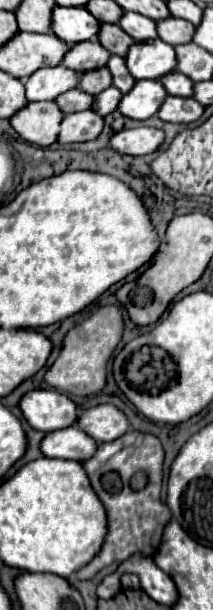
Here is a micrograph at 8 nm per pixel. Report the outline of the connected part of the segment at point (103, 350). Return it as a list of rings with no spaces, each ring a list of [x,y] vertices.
[[[105,305],[95,309],[85,321],[73,325],[65,337],[63,347],[59,349],[59,355],[55,363],[51,363],[45,369],[45,383],[59,389],[67,395],[95,395],[105,385],[105,365],[113,357],[113,349],[117,347],[123,333],[123,313],[117,305]]]

